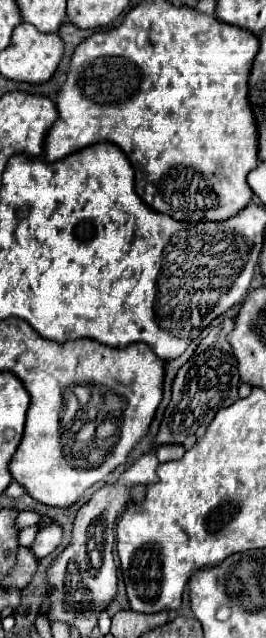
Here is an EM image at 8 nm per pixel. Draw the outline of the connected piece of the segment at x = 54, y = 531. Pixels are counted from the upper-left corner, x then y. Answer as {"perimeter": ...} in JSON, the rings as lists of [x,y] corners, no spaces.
{"perimeter":[[[49,523],[49,525],[39,529],[39,533],[37,533],[37,537],[29,549],[37,559],[43,559],[59,547],[61,537],[63,537],[63,529],[55,523]]]}

